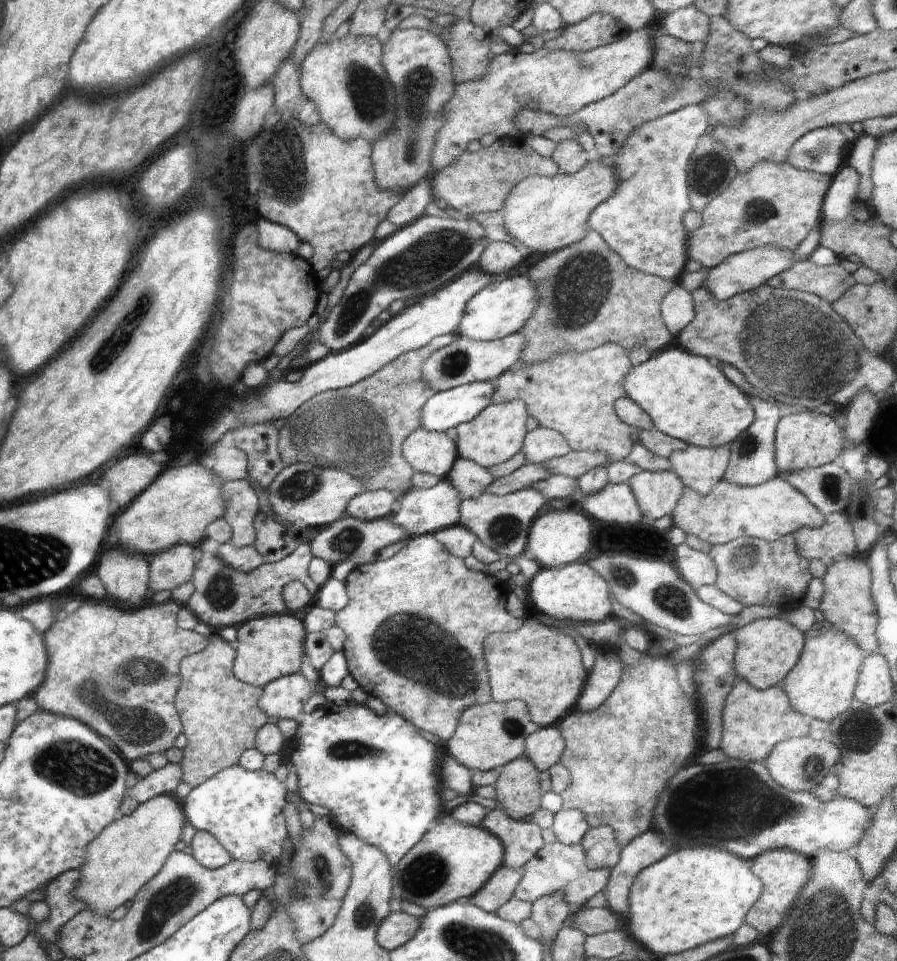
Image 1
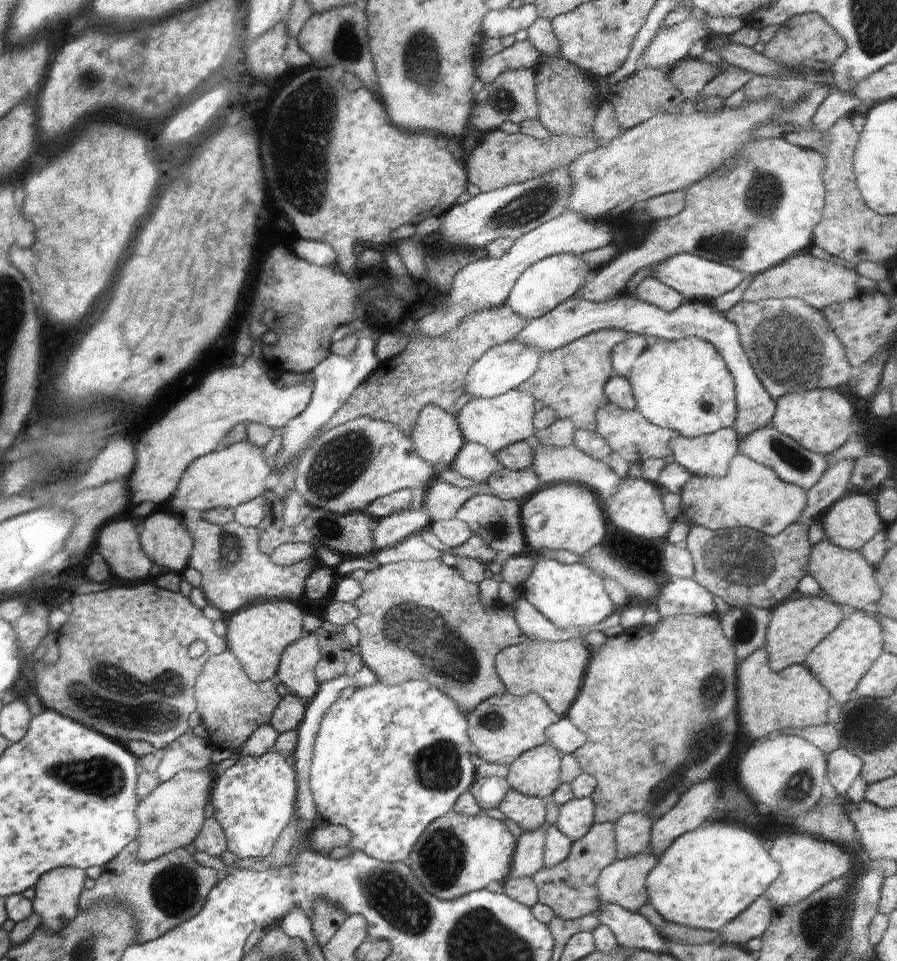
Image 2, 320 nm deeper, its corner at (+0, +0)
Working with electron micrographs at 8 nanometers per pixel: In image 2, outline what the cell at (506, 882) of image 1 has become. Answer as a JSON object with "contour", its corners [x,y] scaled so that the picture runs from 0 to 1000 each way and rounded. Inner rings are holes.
{"contour":[[[602,860],[600,864],[584,866],[575,878],[575,890],[573,891],[573,901],[571,901],[571,912],[567,914],[593,914],[598,907],[606,902],[605,886],[609,873],[609,862]]]}

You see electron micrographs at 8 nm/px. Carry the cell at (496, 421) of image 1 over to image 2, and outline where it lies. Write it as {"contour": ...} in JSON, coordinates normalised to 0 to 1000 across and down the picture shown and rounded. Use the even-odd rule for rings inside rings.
{"contour":[[[570,405],[561,411],[540,414],[528,413],[511,430],[513,445],[522,460],[540,463],[550,473],[560,466],[577,459],[586,459],[595,452],[595,413],[582,405]]]}

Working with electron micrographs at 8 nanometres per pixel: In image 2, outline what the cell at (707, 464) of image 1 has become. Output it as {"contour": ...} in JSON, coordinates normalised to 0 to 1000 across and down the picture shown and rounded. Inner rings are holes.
{"contour":[[[819,444],[804,445],[793,453],[776,456],[754,454],[749,458],[749,466],[754,466],[753,480],[771,494],[805,497],[814,489],[815,479],[824,472],[824,457]]]}

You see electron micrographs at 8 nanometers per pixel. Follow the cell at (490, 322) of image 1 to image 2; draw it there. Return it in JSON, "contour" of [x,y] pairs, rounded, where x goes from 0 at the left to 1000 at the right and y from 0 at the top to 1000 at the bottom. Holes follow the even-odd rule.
{"contour":[[[620,264],[606,268],[601,274],[593,275],[579,288],[579,292],[571,300],[564,317],[572,324],[575,324],[580,329],[586,330],[589,334],[603,330],[616,320],[620,320],[620,318],[629,314],[632,310],[644,306],[657,293],[656,290],[659,290],[667,280],[667,277],[656,277],[642,264]]]}

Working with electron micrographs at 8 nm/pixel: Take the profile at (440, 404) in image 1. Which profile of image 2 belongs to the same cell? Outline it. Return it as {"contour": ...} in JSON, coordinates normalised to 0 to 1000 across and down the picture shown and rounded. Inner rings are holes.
{"contour":[[[571,353],[559,359],[548,361],[537,373],[526,381],[521,395],[518,409],[528,413],[548,414],[561,411],[570,405],[577,404],[585,395],[592,393],[601,385],[605,366],[595,359],[588,359],[582,355]]]}

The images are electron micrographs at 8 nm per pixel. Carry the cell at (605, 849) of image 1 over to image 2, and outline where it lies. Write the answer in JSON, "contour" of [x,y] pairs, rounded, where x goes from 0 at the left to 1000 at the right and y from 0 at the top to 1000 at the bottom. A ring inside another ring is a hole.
{"contour":[[[697,846],[683,856],[689,895],[709,891],[722,883],[728,855],[720,847]]]}

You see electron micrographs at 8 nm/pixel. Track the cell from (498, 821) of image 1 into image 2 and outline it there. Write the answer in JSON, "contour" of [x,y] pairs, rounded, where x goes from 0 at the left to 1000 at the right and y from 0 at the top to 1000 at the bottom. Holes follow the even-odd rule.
{"contour":[[[569,822],[554,840],[562,849],[572,853],[583,866],[600,864],[611,858],[611,836],[613,831],[584,828],[575,822]]]}

